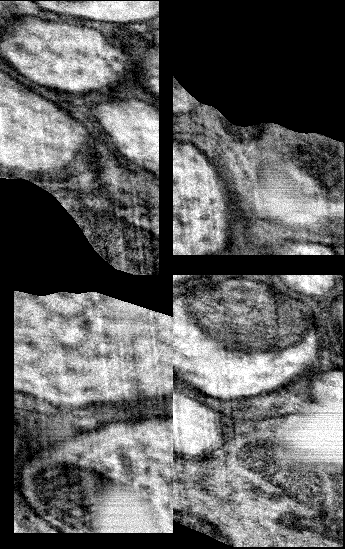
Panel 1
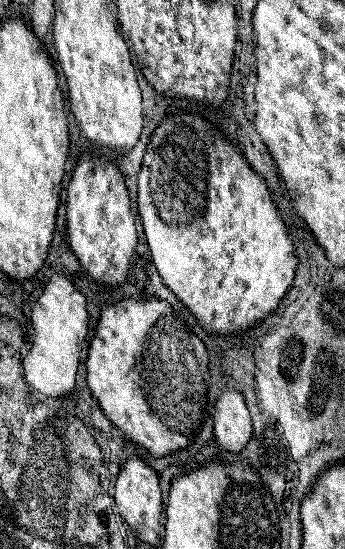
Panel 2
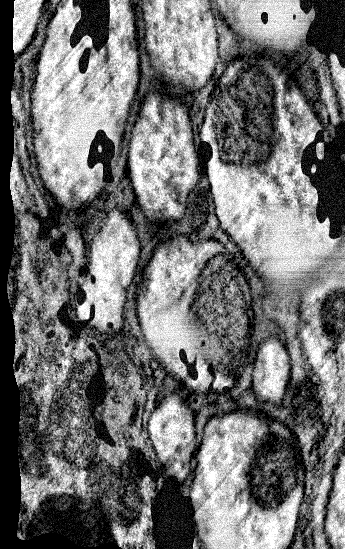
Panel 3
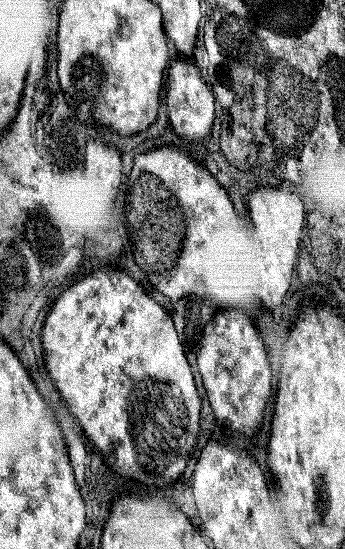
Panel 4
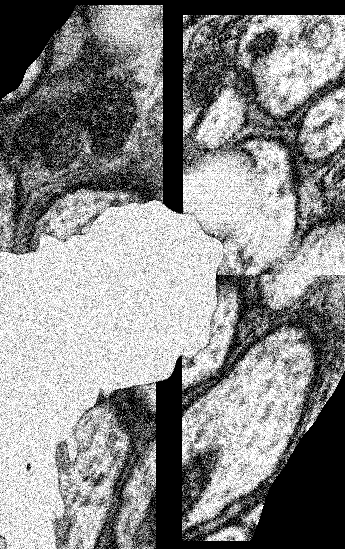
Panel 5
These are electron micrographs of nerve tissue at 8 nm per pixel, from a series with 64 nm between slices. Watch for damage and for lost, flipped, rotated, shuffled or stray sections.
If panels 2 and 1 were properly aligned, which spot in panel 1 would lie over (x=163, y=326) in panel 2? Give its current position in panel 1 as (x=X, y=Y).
(x=200, y=310)

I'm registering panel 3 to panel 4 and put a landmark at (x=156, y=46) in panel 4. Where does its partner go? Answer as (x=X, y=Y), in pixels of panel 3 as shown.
(x=198, y=498)

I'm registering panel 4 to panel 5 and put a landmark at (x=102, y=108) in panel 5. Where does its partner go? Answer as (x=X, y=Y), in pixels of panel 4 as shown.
(x=25, y=221)

